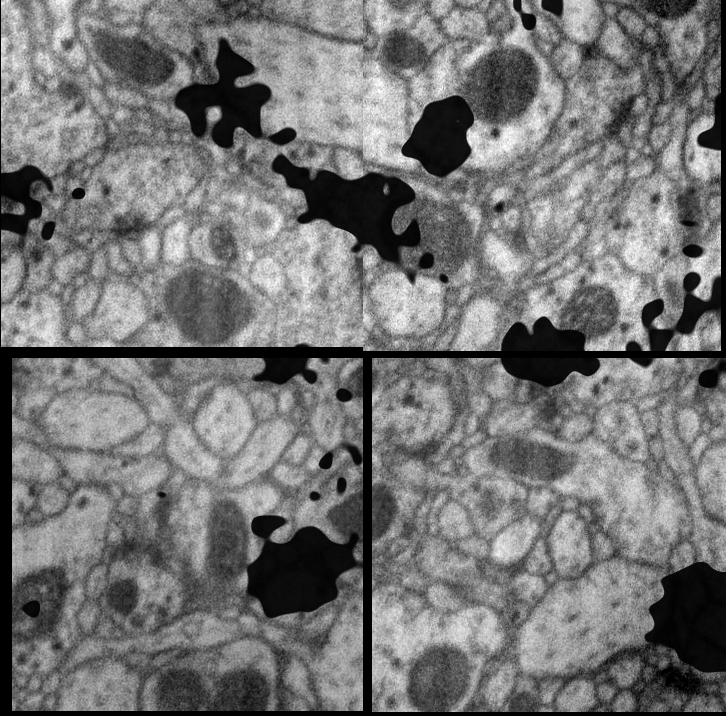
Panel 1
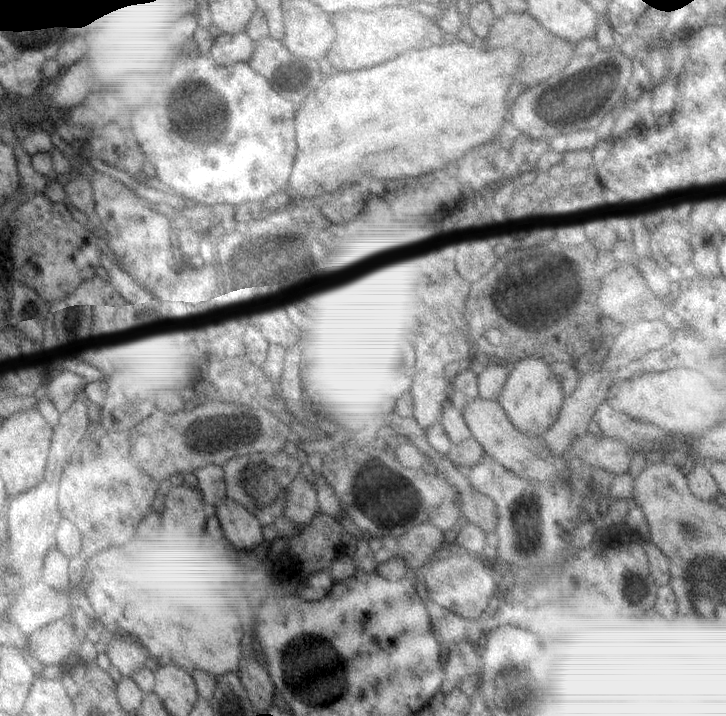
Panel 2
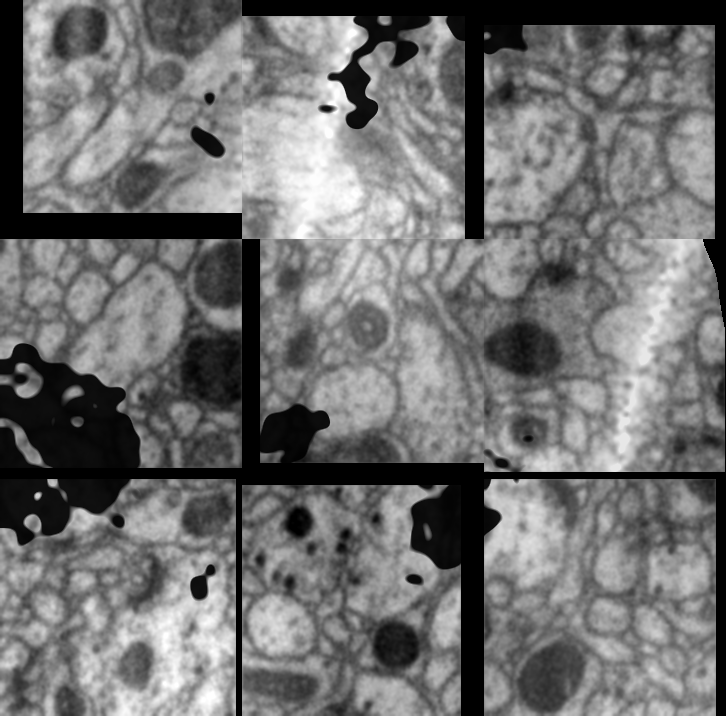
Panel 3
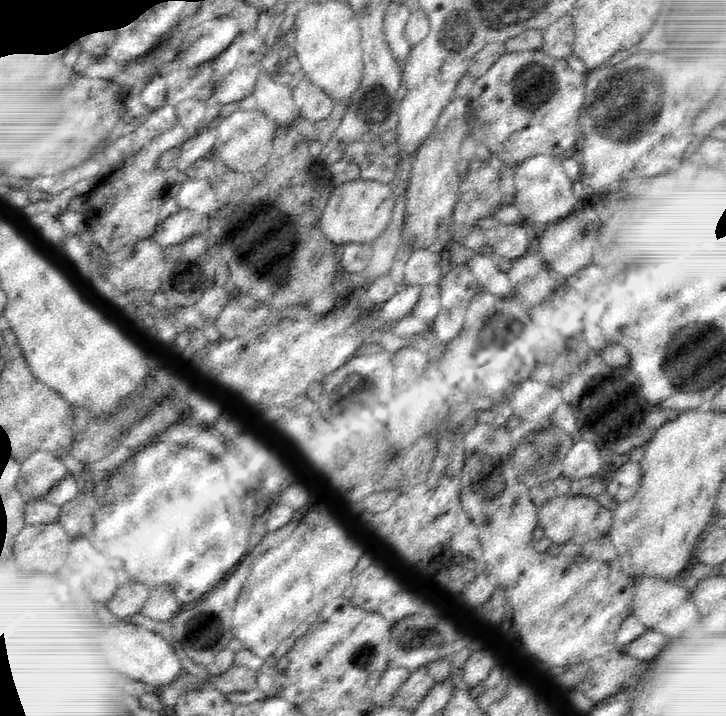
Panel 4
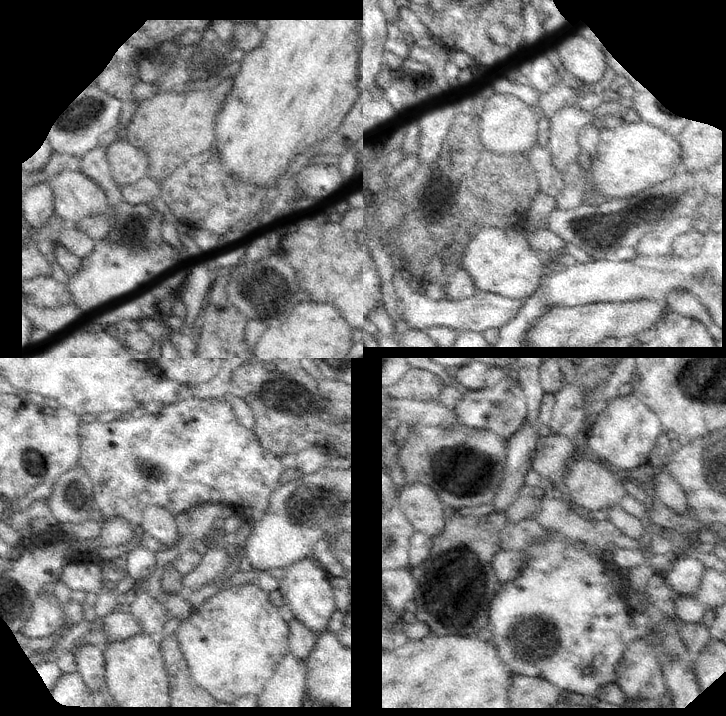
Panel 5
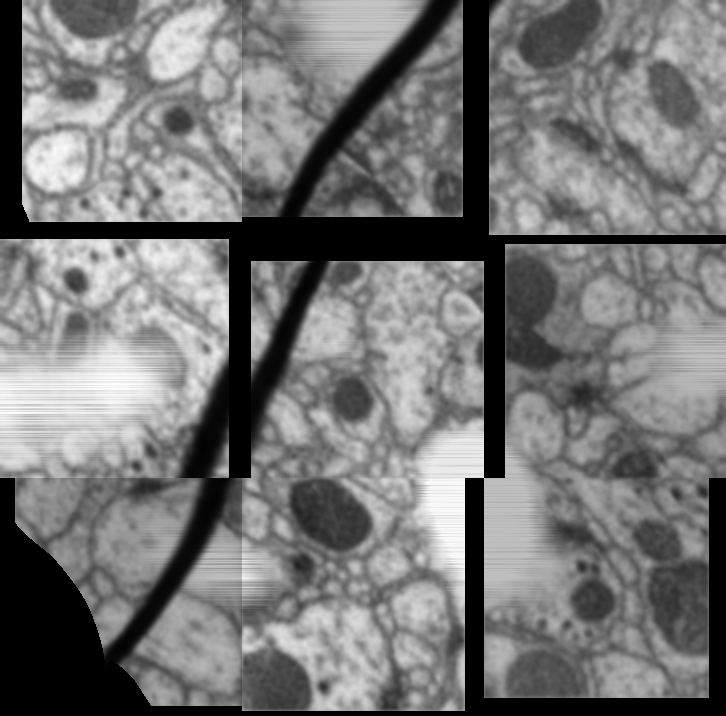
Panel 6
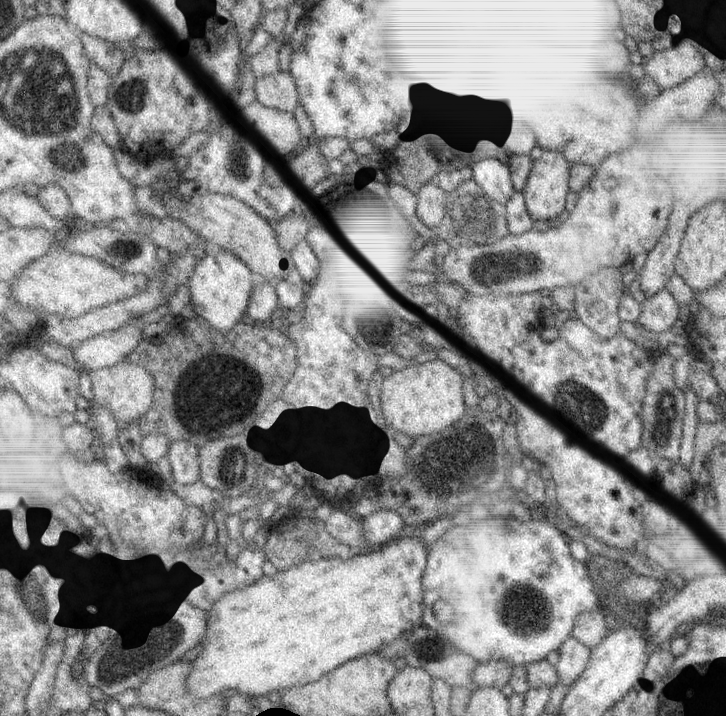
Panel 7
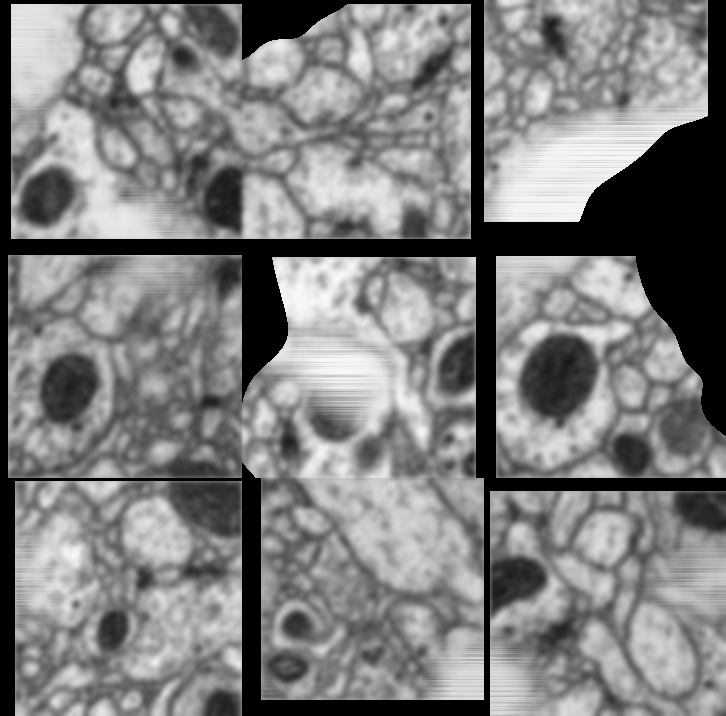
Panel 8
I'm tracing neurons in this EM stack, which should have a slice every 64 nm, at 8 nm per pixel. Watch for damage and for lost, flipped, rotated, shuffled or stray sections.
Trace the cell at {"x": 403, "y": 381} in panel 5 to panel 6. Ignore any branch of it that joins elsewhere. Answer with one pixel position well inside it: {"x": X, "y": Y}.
{"x": 330, "y": 432}

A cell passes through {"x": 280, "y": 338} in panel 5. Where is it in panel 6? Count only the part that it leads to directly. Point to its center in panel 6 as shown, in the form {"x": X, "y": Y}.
{"x": 312, "y": 327}

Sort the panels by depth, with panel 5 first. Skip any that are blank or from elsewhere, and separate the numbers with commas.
5, 3, 4, 6, 7, 2, 1, 8

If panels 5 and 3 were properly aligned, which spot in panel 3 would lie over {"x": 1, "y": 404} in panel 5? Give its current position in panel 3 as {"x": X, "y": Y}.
{"x": 321, "y": 583}

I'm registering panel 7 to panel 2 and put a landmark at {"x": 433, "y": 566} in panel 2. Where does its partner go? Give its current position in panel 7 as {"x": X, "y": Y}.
{"x": 293, "y": 150}

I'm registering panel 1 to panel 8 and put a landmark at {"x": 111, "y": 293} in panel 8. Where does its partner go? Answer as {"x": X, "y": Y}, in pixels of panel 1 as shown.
{"x": 656, "y": 235}

